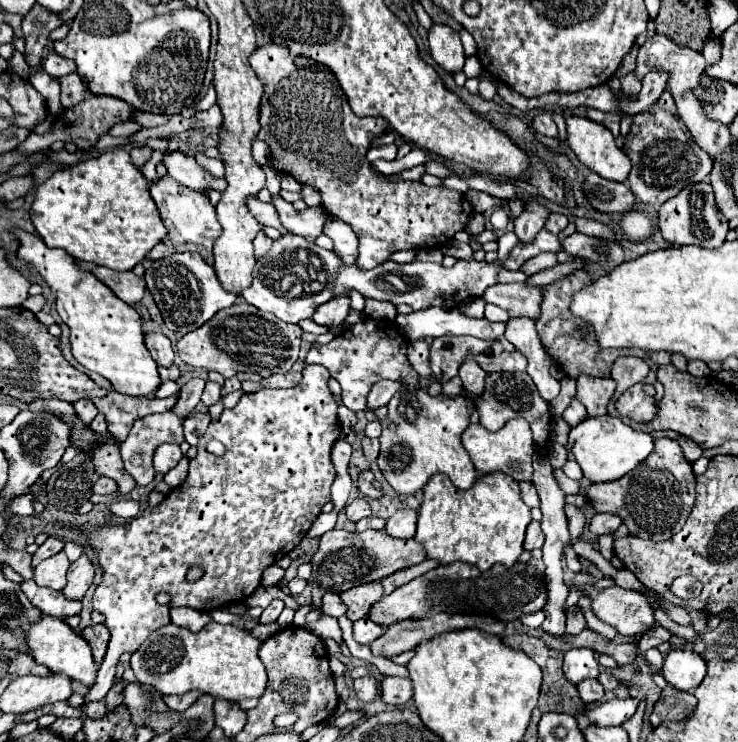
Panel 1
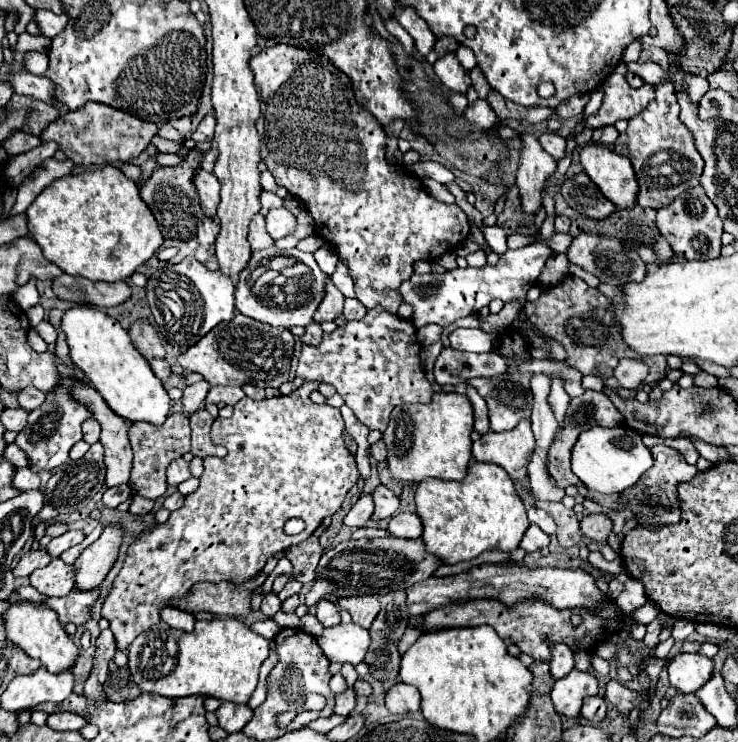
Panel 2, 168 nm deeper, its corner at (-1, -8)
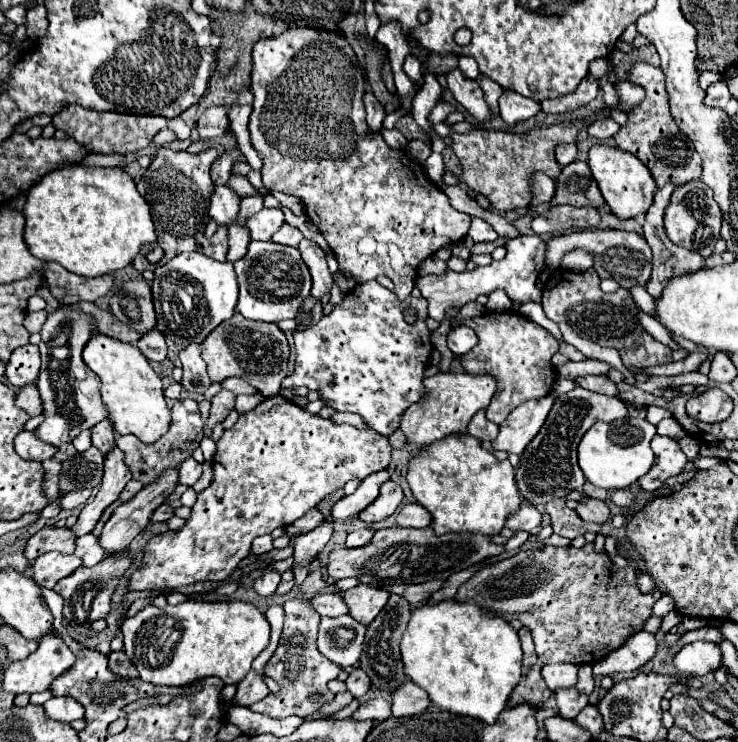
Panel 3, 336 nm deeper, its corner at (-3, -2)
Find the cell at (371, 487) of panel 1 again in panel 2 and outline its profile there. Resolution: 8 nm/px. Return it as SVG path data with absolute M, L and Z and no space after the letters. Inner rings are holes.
M379 485L371 495L373 495L373 501L375 501L375 513L373 513L371 519L375 519L375 521L389 519L397 513L399 499L395 497L395 493L391 489L387 489L385 485Z

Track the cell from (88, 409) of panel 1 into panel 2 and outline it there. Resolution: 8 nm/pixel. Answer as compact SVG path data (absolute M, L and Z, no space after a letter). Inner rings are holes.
M89 419L83 423L83 441L87 441L89 445L99 441L99 423L95 419Z

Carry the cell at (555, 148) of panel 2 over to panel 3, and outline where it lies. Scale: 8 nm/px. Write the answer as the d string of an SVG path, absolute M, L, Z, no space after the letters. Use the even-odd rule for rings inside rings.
M559 143L559 145L555 147L555 157L557 157L557 163L559 163L561 167L573 163L575 157L577 157L577 145L575 145L575 143Z

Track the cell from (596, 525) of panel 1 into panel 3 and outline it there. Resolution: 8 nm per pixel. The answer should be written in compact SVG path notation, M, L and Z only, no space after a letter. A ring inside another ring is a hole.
M589 499L587 503L579 503L575 511L583 521L589 521L589 523L603 525L605 521L609 521L609 507L605 501L599 501L599 499Z

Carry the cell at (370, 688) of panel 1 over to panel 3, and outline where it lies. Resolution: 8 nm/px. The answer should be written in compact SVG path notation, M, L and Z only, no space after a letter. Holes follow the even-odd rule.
M363 669L351 671L345 683L347 683L347 689L351 691L351 695L355 695L357 699L363 697L369 691L369 685L371 685L371 681L369 681L369 677L367 677L367 673Z

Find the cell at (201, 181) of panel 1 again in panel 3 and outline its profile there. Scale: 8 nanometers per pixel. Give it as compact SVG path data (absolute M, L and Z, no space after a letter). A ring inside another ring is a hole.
M213 185L211 203L209 203L209 217L219 225L229 225L237 219L239 211L239 197L227 185Z

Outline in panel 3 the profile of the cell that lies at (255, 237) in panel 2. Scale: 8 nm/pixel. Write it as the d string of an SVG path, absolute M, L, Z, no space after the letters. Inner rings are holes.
M243 197L241 199L241 209L239 209L239 225L247 223L247 217L263 209L263 199L261 197Z

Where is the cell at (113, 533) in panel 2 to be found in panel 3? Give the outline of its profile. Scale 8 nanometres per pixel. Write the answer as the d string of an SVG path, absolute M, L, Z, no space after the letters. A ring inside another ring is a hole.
M167 469L167 473L163 473L163 477L161 477L157 483L143 487L133 499L129 499L127 503L121 503L121 505L113 511L113 515L109 517L109 521L105 523L103 533L101 533L101 537L99 537L99 545L103 547L105 555L123 553L123 551L129 547L129 543L139 535L139 531L145 529L145 525L149 523L151 513L163 503L163 499L175 489L175 485L177 485L177 469Z

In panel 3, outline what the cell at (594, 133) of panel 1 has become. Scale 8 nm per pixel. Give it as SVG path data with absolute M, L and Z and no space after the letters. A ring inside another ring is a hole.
M597 143L589 149L587 163L591 167L593 179L597 181L599 189L605 197L605 203L611 207L611 211L619 219L629 219L629 217L637 217L639 213L647 213L647 209L653 203L657 185L655 185L651 173L643 167L643 163L635 155L629 155L627 151L623 151L619 147L609 147L609 145Z

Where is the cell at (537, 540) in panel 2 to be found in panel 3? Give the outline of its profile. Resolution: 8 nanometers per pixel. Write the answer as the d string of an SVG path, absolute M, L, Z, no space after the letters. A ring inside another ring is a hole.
M523 503L521 509L519 509L519 513L511 515L511 517L507 519L507 527L509 527L513 533L517 533L517 531L535 533L535 531L539 531L539 529L543 527L543 519L541 519L541 517L543 517L543 515L541 515L533 505Z

